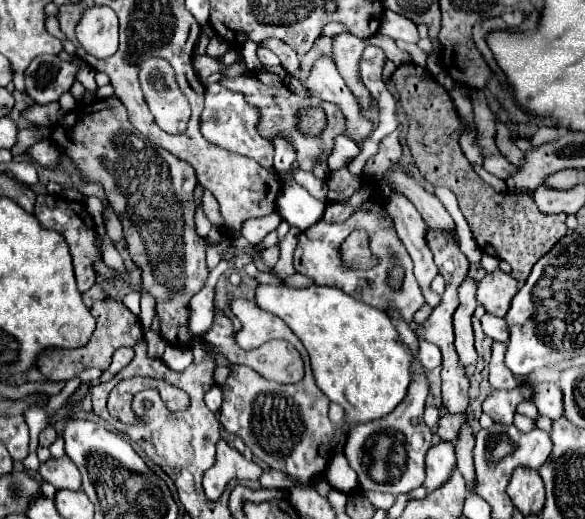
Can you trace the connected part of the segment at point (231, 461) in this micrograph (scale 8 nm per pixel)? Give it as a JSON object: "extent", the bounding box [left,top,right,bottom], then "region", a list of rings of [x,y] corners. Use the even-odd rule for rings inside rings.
{"extent":[202,441,262,501],"region":[[[220,441],[216,465],[212,465],[212,469],[204,473],[202,485],[204,485],[206,495],[212,501],[216,501],[224,493],[224,487],[230,479],[258,481],[260,475],[262,475],[260,465],[256,465],[254,461],[246,461],[244,455],[240,455],[234,447],[228,447],[226,441]]]}

